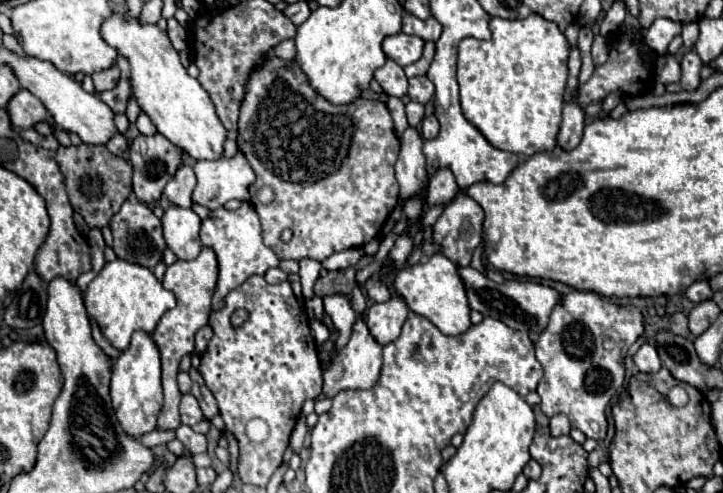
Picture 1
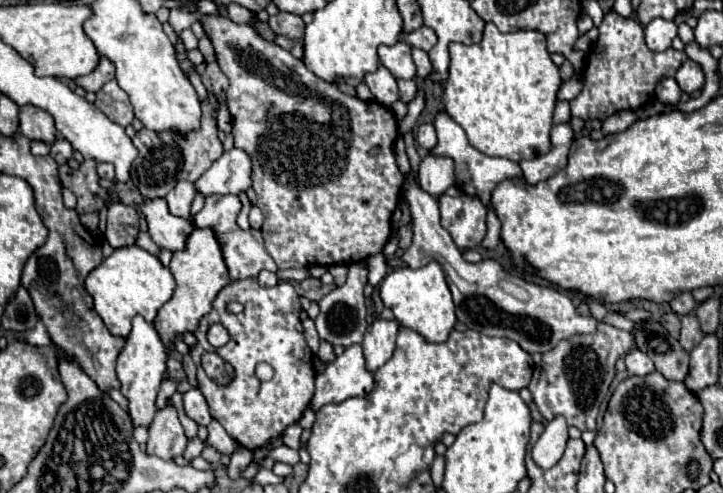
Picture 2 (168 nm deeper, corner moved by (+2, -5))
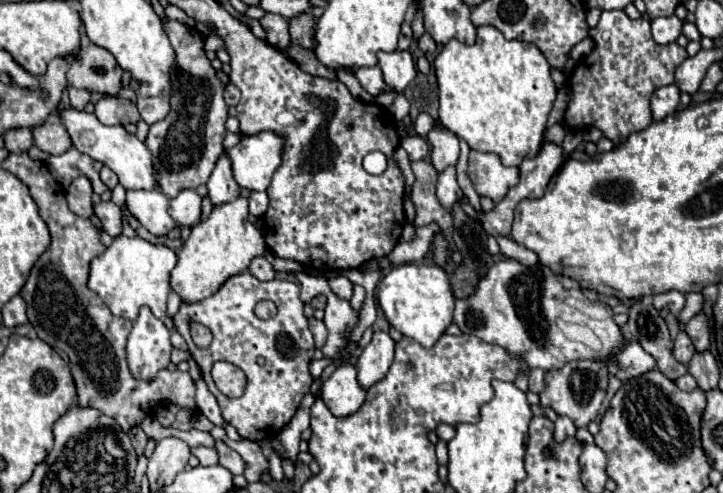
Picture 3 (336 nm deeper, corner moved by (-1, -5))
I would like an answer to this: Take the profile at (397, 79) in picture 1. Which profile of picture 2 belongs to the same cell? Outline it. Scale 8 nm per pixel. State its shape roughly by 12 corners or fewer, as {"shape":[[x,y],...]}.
{"shape":[[385,66],[365,84],[383,106],[399,100],[397,80]]}

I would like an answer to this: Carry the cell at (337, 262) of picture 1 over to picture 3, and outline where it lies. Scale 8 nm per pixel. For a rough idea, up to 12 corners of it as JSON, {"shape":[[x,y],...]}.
{"shape":[[346,276],[330,280],[338,298],[350,300],[352,282]]}

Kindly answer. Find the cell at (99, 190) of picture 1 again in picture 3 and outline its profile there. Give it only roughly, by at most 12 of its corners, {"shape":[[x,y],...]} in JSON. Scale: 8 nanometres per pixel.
{"shape":[[86,176],[76,178],[66,200],[74,214],[92,216],[92,186]]}

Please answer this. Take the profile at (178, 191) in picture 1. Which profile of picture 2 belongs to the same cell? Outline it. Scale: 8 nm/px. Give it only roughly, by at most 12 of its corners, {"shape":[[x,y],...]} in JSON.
{"shape":[[179,182],[167,196],[169,212],[191,218],[189,208],[197,190]]}

